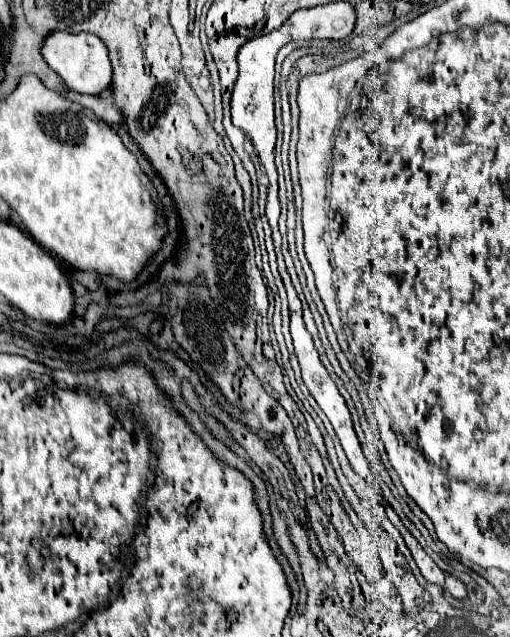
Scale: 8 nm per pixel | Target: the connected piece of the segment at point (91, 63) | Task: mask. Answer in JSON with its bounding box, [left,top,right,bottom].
[43,31,113,95]

